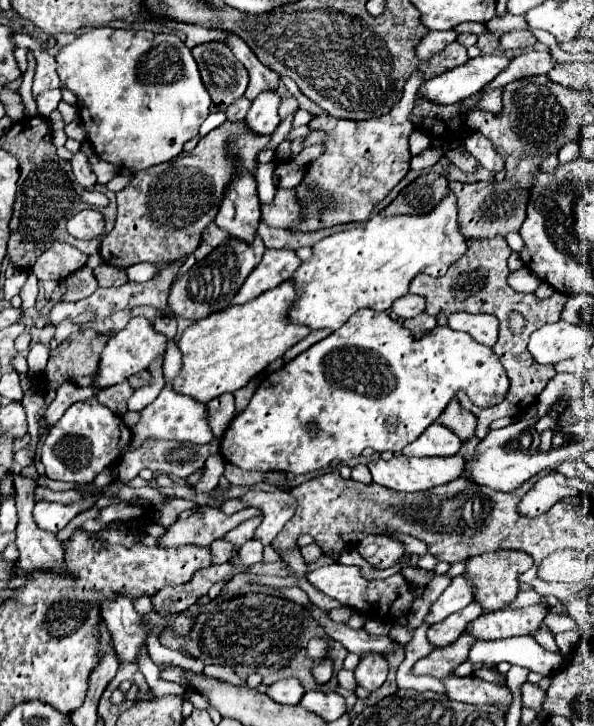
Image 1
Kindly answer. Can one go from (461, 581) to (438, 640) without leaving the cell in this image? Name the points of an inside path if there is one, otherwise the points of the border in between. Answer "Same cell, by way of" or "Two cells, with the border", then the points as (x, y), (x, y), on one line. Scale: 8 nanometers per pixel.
Two cells, with the border (431, 625), (442, 622), (444, 618), (451, 616), (454, 612), (463, 610), (474, 600)

